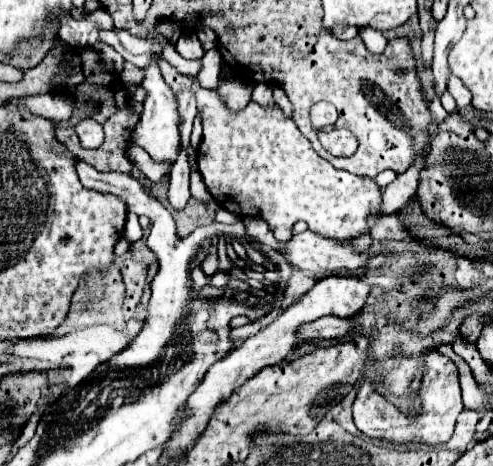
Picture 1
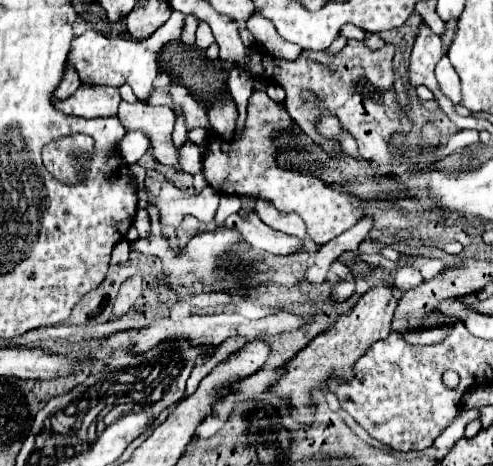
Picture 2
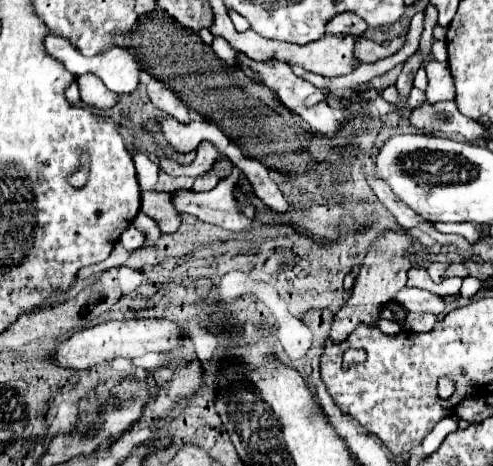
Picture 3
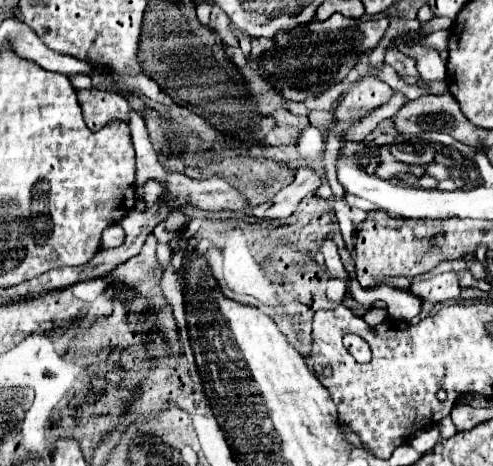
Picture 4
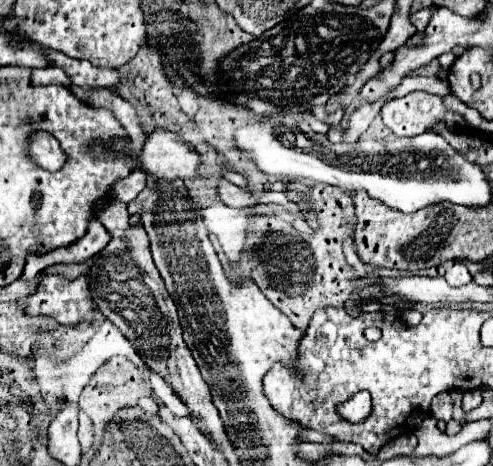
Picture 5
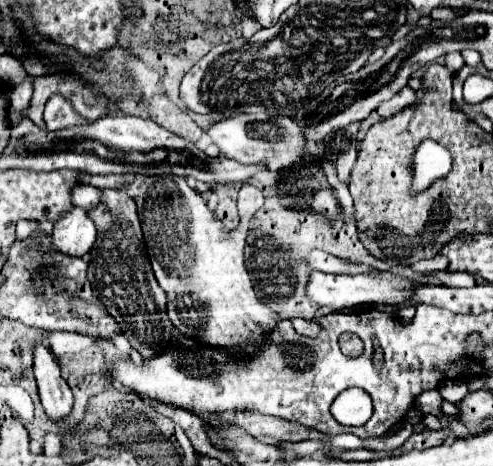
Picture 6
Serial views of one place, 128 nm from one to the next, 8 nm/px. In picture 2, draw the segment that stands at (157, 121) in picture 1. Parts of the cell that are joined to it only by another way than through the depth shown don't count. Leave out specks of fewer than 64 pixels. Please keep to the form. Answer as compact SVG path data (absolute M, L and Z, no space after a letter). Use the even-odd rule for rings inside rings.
M172 12L168 22L152 38L142 40L142 42L134 42L134 40L126 40L126 38L110 38L98 30L88 30L86 34L72 40L72 50L68 54L68 60L80 74L82 82L104 84L104 86L114 86L114 88L118 88L122 84L130 84L136 98L146 102L154 90L152 82L160 72L158 54L164 44L168 44L170 40L178 40L182 36L184 18L186 16L182 12ZM130 132L128 138L122 138L118 144L118 152L126 164L136 164L144 152L150 148L150 136L144 132Z

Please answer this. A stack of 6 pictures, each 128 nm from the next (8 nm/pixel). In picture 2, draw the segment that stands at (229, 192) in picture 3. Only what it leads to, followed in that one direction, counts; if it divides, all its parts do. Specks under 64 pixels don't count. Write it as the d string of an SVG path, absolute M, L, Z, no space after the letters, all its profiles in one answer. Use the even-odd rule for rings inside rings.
M254 212L248 216L248 220L242 220L240 214L232 214L232 216L228 216L226 226L236 228L250 246L264 250L268 254L288 256L288 254L298 254L298 252L306 250L304 240L272 230Z

